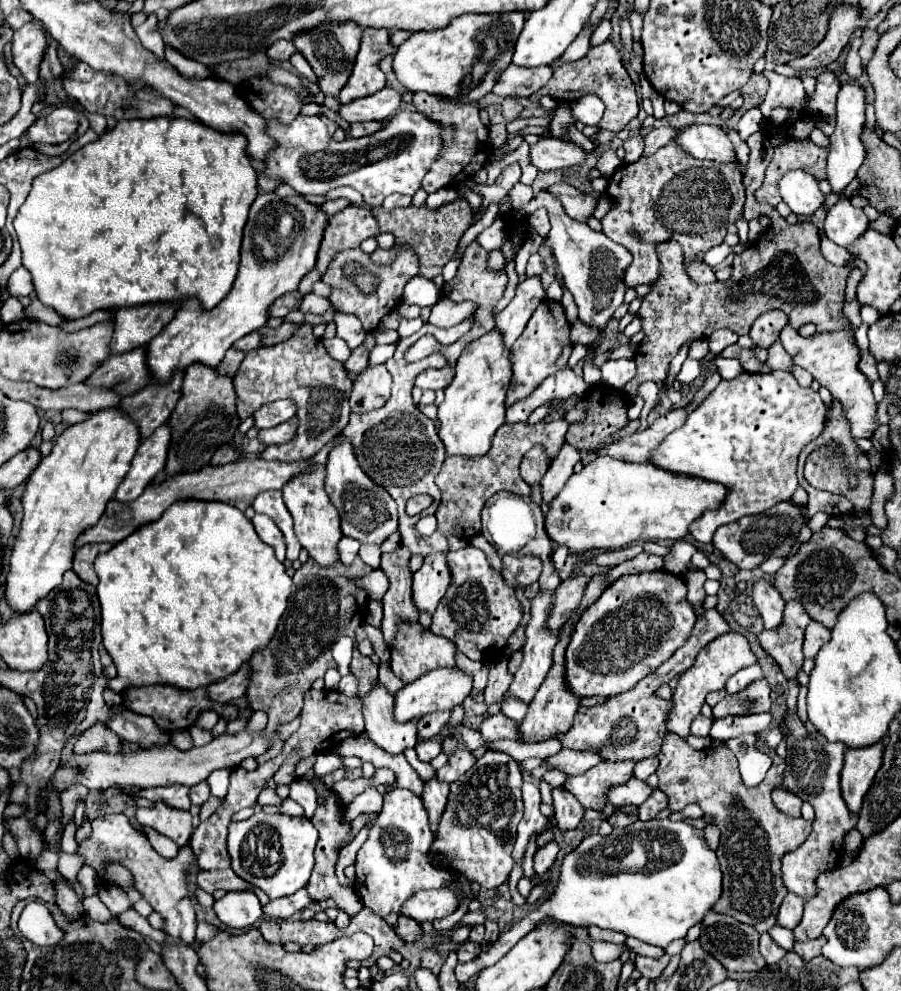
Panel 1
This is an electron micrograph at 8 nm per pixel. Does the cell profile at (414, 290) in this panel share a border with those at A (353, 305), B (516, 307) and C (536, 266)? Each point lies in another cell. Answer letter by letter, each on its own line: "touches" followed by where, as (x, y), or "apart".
A: touches (405, 286)
B: apart
C: apart

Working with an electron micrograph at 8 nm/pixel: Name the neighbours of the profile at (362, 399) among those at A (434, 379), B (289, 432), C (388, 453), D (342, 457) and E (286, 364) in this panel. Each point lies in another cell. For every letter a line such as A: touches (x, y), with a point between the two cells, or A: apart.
A: apart
B: apart
C: touches (386, 397)
D: apart
E: touches (349, 397)

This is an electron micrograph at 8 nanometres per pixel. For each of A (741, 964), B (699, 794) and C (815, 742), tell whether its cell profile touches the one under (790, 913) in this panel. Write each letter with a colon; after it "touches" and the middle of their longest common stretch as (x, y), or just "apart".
A: apart
B: touches (779, 907)
C: touches (797, 895)

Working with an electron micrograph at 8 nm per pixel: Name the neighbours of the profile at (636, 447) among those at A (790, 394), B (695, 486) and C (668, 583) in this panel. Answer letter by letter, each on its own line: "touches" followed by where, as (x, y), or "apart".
A: touches (683, 424)
B: touches (622, 459)
C: apart

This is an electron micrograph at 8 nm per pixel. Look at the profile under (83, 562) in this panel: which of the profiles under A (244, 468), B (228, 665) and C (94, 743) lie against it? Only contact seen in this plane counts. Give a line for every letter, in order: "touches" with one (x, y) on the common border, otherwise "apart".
A: touches (97, 542)
B: touches (94, 564)
C: apart

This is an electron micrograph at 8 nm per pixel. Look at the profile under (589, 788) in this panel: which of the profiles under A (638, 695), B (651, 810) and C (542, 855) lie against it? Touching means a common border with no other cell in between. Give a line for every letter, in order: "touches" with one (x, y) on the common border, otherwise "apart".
A: touches (619, 760)
B: apart
C: apart

